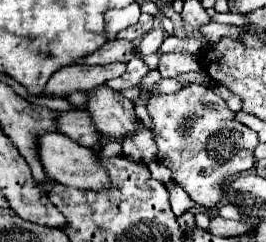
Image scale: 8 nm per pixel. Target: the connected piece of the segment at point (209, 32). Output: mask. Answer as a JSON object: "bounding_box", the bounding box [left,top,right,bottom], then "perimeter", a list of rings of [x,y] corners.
{"bounding_box":[200,21,245,43],"perimeter":[[[213,21],[201,26],[200,30],[212,43],[216,43],[223,36],[237,40],[245,35],[245,31],[238,26],[219,24]]]}

